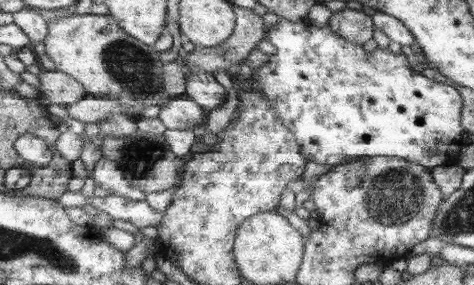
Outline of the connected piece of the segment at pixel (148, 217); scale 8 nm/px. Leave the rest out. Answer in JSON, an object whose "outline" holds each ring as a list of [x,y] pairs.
{"outline":[[[110,194],[104,197],[86,197],[86,201],[95,211],[101,210],[109,213],[113,219],[129,221],[137,228],[144,226],[156,226],[161,224],[165,211],[160,214],[154,212],[150,205],[144,201],[134,201],[128,198]]]}

